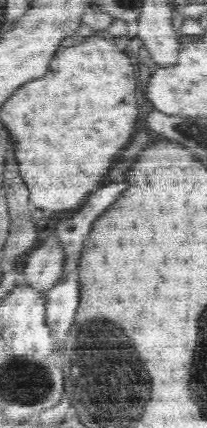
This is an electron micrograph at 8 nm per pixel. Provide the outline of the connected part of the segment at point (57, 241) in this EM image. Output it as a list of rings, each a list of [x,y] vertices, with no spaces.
[[[54,232],[42,242],[42,245],[29,251],[23,269],[27,283],[46,290],[54,287],[62,276],[66,259],[61,237]]]

